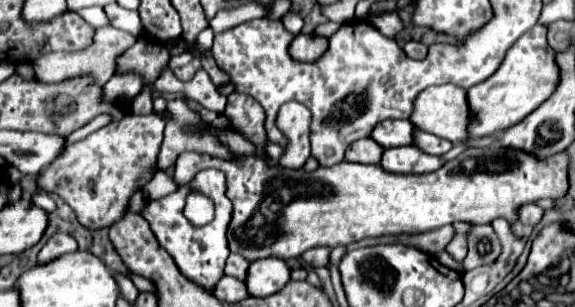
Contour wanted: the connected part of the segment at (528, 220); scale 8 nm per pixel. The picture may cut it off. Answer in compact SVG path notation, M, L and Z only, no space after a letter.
M527 204L527 206L521 206L521 210L519 210L519 220L521 220L523 224L537 226L537 224L541 222L543 214L545 214L545 210L539 208L537 204Z

